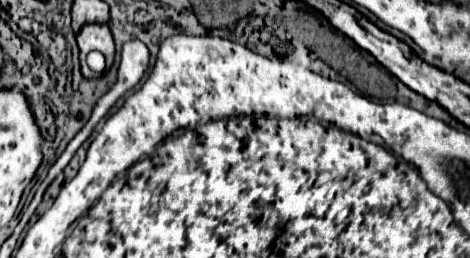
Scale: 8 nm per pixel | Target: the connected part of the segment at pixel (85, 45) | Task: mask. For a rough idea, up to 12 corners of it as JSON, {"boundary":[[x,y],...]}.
{"boundary":[[85,25],[77,35],[83,77],[95,77],[85,63],[97,49],[109,67],[115,61],[115,41],[107,25]]}

